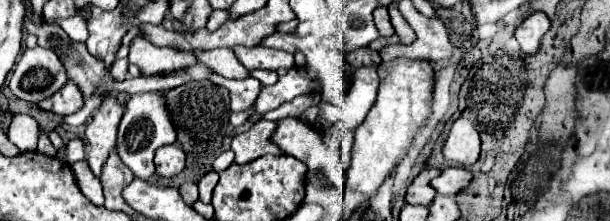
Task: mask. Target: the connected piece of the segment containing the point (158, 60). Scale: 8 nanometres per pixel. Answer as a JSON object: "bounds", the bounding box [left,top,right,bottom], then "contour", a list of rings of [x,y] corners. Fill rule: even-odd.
{"bounds":[128,35,198,75],"contour":[[[138,35],[132,41],[128,59],[130,59],[130,63],[136,63],[140,67],[142,75],[182,69],[182,67],[194,65],[198,61],[192,51],[190,53],[180,53],[180,51],[174,51],[170,47],[156,47],[144,35]]]}

